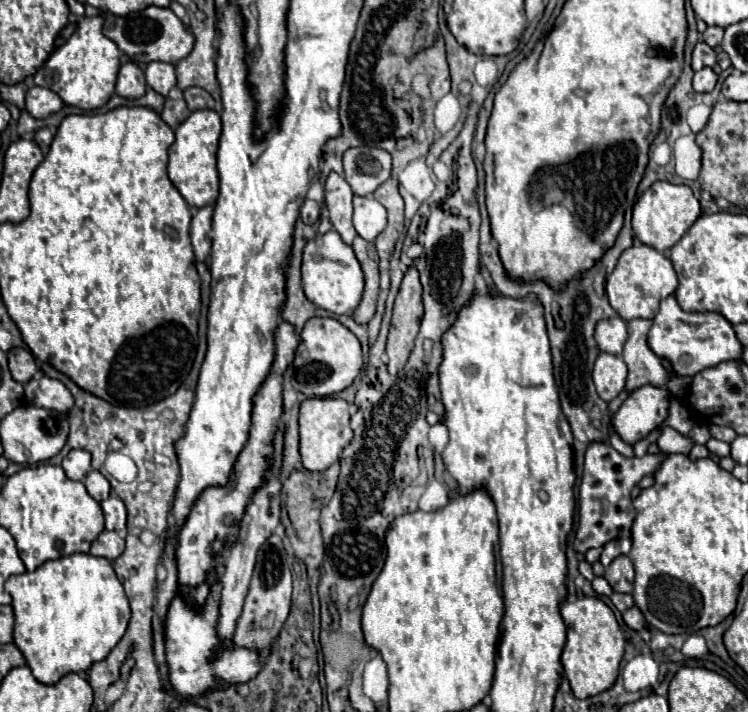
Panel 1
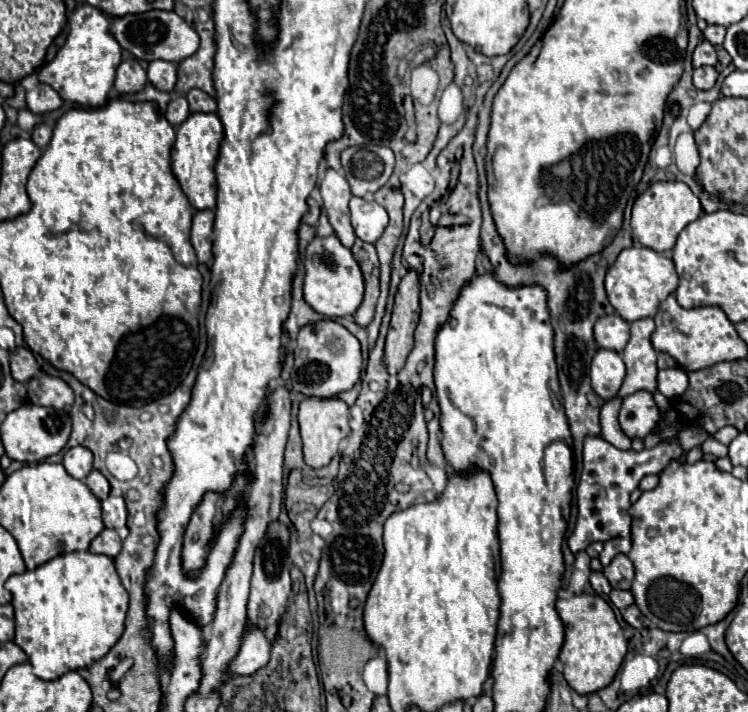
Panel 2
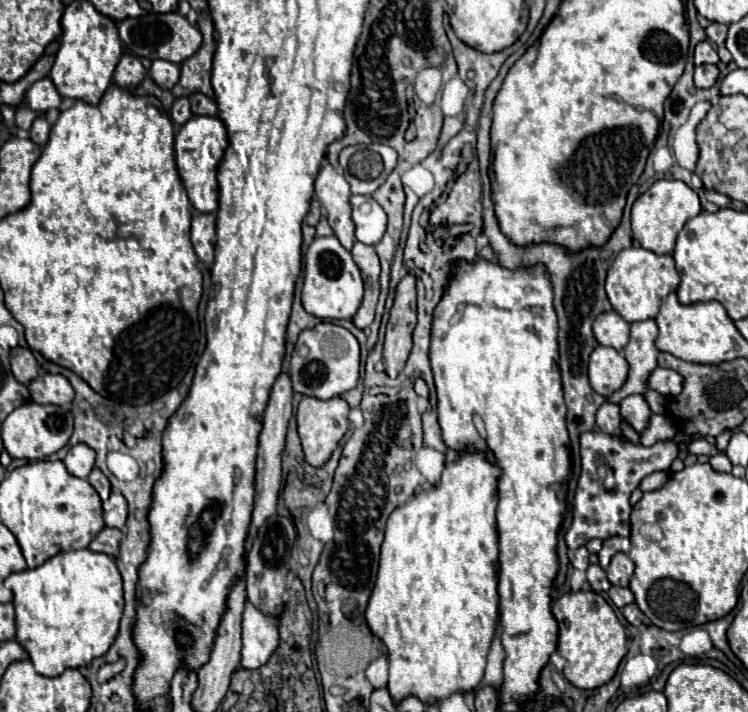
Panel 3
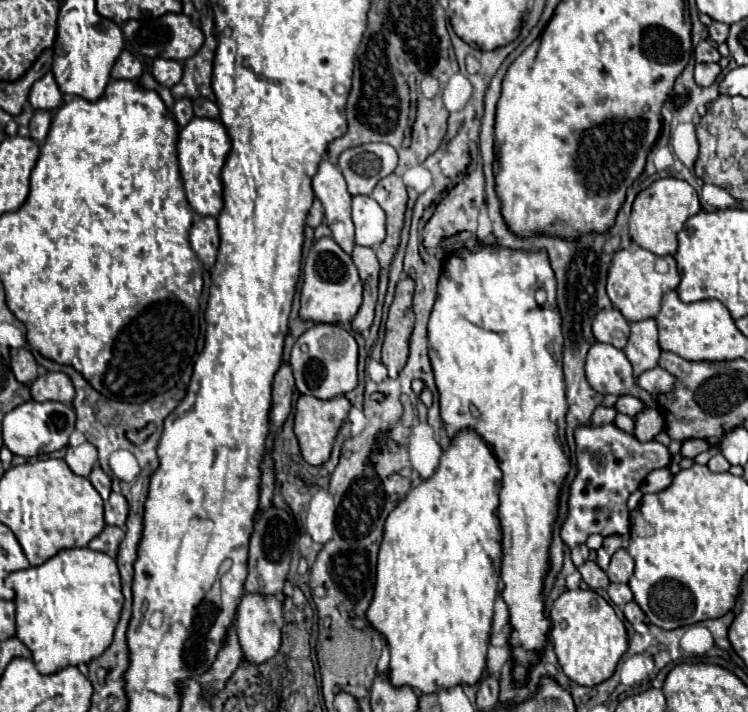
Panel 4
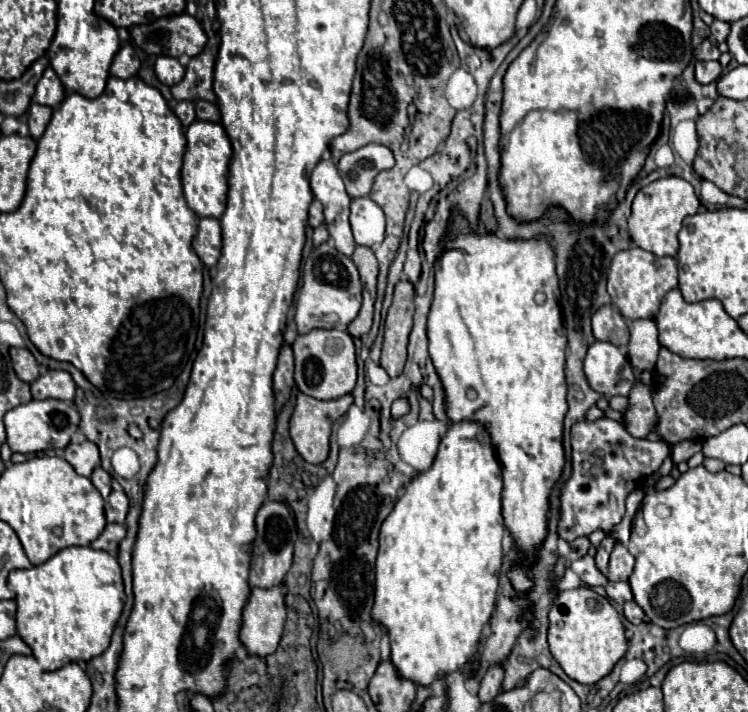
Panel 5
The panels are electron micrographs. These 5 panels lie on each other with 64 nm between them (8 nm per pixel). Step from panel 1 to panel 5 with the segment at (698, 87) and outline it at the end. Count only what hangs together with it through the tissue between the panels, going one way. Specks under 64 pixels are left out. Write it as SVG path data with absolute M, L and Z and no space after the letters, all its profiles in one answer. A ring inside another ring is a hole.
M696 62L696 80L700 84L710 84L718 80L720 74L722 74L720 62Z

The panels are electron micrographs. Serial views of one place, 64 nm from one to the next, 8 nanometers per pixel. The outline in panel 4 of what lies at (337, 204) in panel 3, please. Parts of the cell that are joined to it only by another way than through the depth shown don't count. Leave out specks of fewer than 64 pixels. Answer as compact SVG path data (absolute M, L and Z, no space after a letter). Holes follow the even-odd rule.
M322 162L312 178L312 188L324 206L326 224L330 226L334 240L346 254L350 254L354 248L354 224L350 216L350 192L342 172L334 164Z

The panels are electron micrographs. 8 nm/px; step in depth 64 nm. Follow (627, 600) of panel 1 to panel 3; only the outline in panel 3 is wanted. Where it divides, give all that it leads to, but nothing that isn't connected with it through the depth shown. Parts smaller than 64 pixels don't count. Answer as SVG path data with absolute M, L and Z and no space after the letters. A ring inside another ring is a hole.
M612 586L612 588L608 590L608 596L610 596L610 600L612 600L618 608L624 608L626 604L632 604L632 602L634 602L634 594L630 592L630 588Z

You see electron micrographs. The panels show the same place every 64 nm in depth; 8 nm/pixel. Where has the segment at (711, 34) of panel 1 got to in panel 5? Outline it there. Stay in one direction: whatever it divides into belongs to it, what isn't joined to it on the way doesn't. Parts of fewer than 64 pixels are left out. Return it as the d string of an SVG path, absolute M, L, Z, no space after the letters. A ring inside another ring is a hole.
M714 20L712 26L710 26L710 32L712 32L712 38L716 42L726 42L728 32L730 32L730 24L728 22L722 22L722 20Z

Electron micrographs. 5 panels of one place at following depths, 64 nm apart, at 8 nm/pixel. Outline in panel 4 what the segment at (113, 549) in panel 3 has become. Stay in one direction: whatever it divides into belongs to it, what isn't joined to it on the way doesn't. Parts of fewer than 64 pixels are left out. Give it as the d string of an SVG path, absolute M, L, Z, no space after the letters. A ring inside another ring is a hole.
M106 526L106 528L104 528L104 530L102 530L102 532L88 544L88 548L98 550L98 552L104 552L104 554L116 558L116 554L118 554L118 546L120 546L122 538L124 538L124 530L122 530L122 528Z

